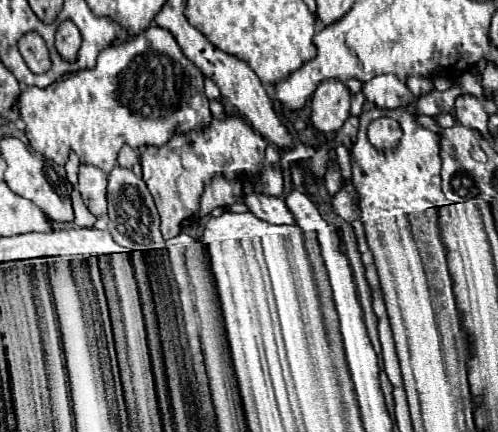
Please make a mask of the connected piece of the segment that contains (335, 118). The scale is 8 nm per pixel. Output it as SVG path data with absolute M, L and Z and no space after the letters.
M325 80L311 100L311 124L319 132L337 132L349 118L351 94L339 80Z

